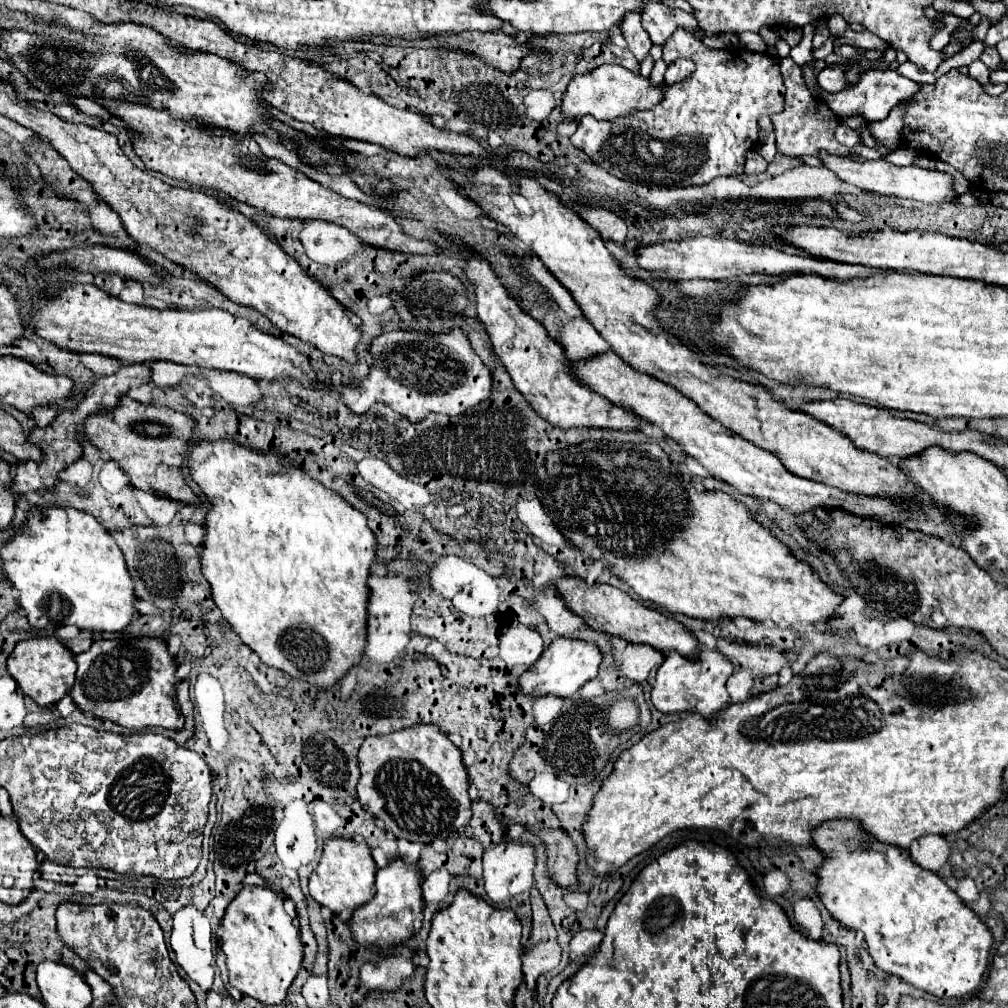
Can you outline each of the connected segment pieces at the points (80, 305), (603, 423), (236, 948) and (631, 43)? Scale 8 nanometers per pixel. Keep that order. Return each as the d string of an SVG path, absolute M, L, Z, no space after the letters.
M75 284L61 290L61 294L49 302L43 302L37 312L33 312L33 326L35 332L57 344L59 348L73 350L73 352L91 352L103 354L123 360L125 364L137 364L145 360L167 360L175 364L193 364L199 368L215 368L215 370L229 370L247 374L251 378L265 378L265 380L283 380L283 378L297 378L303 386L311 386L315 372L309 366L309 360L299 354L293 346L257 330L245 318L237 318L225 310L209 308L209 310L175 310L175 308L149 308L127 304L93 284Z
M471 258L465 268L467 278L475 284L477 316L485 324L491 338L495 356L507 368L517 390L527 398L535 412L559 428L613 428L613 430L637 430L639 418L611 402L605 396L591 392L577 376L571 374L571 360L567 360L563 348L547 334L547 328L529 316L499 284L491 266L483 258Z
M249 884L241 888L223 916L221 950L227 956L229 984L263 1004L281 1004L285 1000L303 958L299 930L283 910L281 896L265 886Z
M631 12L631 16L627 16L627 20L623 20L621 30L623 30L623 36L625 36L625 42L627 42L629 50L641 62L649 54L649 50L653 46L649 34L641 26L641 16L637 12Z

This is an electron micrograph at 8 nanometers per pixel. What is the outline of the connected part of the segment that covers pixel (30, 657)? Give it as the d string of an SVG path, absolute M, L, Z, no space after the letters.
M35 638L23 640L15 646L7 660L7 670L27 696L31 696L41 708L47 708L57 704L65 694L69 694L75 684L77 664L73 652L57 638Z

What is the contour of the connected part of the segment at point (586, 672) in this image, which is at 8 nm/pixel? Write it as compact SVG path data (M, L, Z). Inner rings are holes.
M555 638L549 648L539 656L539 660L519 678L519 692L527 696L559 696L569 698L573 696L585 682L593 680L597 676L597 668L601 664L601 652L597 646L583 642L583 640L571 640L571 638Z

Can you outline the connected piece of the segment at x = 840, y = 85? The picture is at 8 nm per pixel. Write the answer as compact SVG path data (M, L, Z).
M829 64L817 74L817 82L825 92L841 92L845 88L845 66Z

